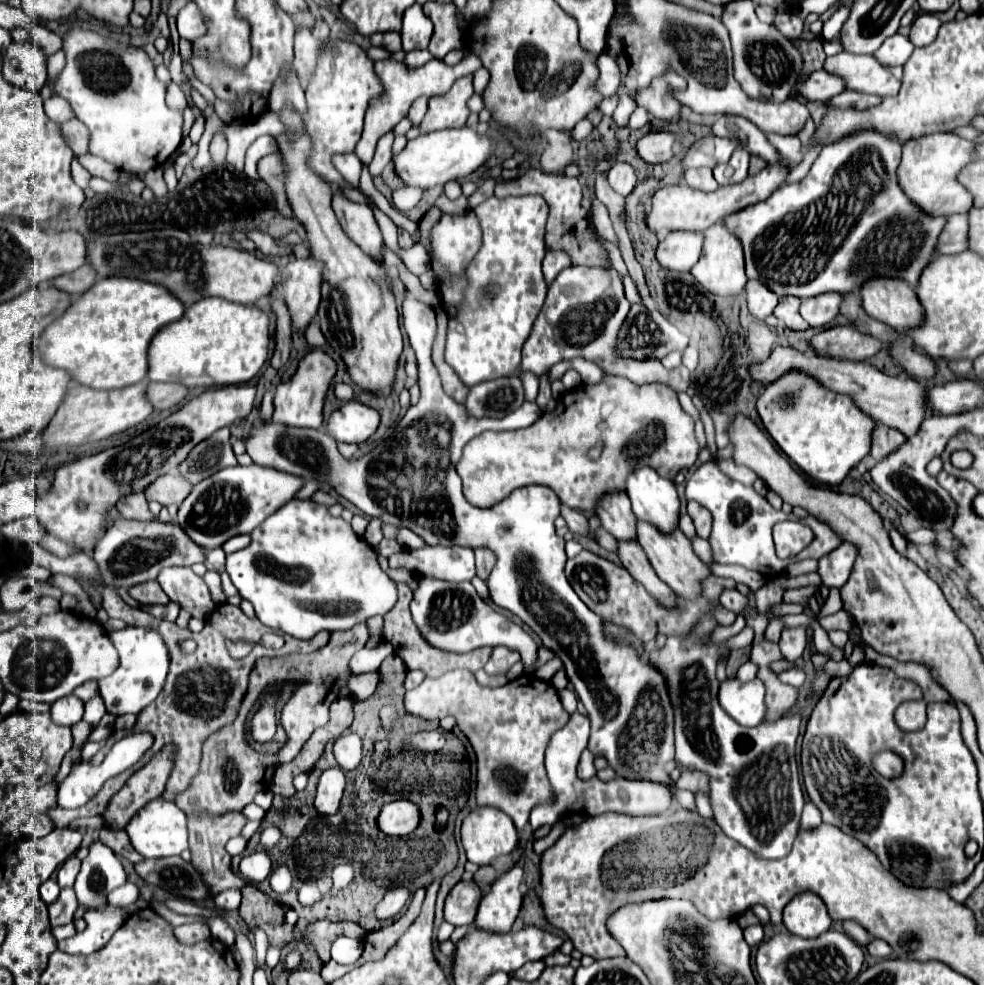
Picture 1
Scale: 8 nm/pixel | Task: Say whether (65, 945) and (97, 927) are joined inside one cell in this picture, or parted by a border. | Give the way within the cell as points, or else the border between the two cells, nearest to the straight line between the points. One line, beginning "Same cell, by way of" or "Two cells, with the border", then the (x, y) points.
Same cell, by way of (81, 943)

